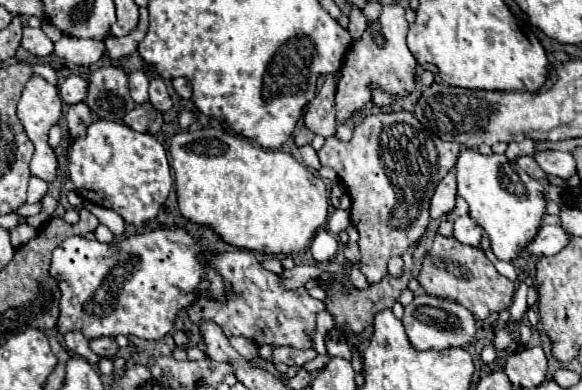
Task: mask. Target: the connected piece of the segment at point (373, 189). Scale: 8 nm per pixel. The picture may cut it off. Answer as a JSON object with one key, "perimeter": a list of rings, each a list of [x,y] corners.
{"perimeter":[[[392,111],[382,115],[366,115],[360,125],[354,127],[354,135],[348,143],[338,141],[336,137],[328,137],[324,147],[318,151],[320,163],[334,169],[340,183],[346,187],[352,207],[350,221],[358,229],[358,245],[360,245],[360,265],[368,283],[378,283],[386,277],[388,259],[398,255],[402,257],[410,245],[418,243],[430,223],[430,195],[434,195],[434,187],[444,179],[444,175],[454,169],[456,157],[460,153],[460,145],[454,141],[442,141],[438,135],[426,131],[414,113],[408,111]]]}

